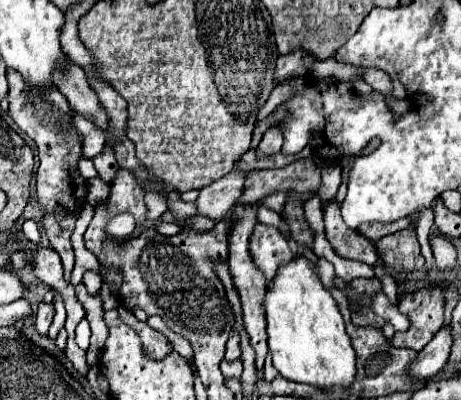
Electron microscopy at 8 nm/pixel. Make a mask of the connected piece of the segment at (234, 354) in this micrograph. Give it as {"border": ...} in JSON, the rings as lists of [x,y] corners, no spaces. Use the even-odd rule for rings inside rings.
{"border":[[[237,332],[228,339],[224,358],[226,360],[235,360],[241,355],[240,336]]]}

